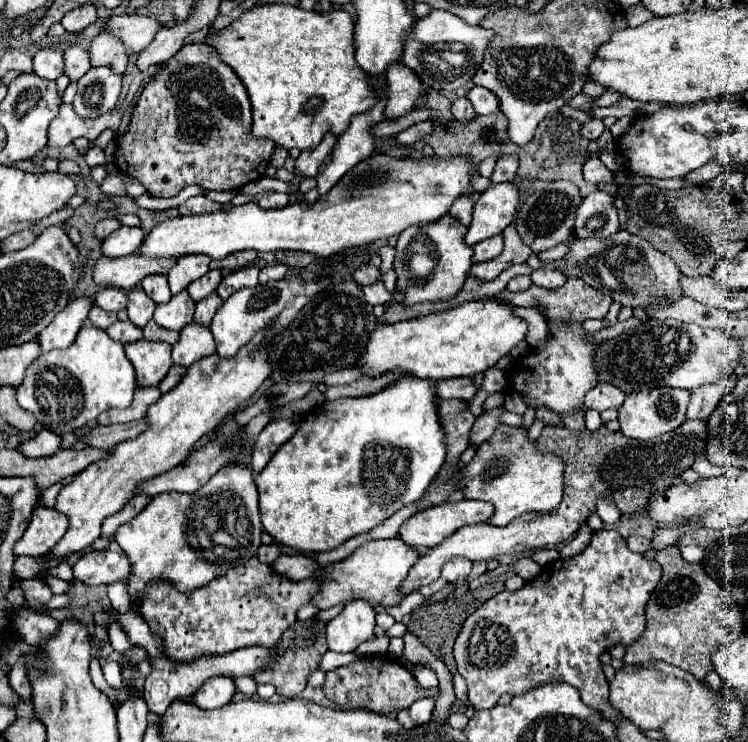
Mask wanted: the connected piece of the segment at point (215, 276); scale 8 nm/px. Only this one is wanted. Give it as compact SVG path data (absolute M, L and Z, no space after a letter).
M212 269L212 271L208 271L202 279L190 283L188 293L190 293L190 297L192 297L194 301L204 299L206 295L210 295L210 293L216 291L216 287L218 287L220 281L222 281L222 271L220 271L220 269Z

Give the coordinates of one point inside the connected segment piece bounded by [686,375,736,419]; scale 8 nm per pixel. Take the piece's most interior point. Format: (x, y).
(704, 399)

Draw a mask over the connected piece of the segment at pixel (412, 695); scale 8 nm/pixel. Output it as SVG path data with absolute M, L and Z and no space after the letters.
M372 655L372 657L360 657L352 661L350 665L338 667L334 671L328 671L324 693L336 703L344 707L366 707L376 713L388 713L388 711L400 711L408 709L414 699L422 697L438 697L438 689L422 689L418 681L390 655Z

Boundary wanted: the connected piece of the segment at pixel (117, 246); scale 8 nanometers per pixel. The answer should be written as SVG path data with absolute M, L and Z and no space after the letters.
M118 227L114 233L110 233L102 241L102 253L106 257L130 255L142 245L144 237L146 237L146 233L142 227Z

